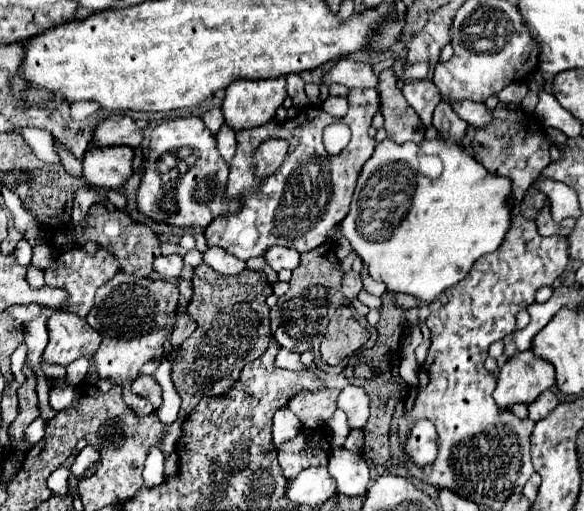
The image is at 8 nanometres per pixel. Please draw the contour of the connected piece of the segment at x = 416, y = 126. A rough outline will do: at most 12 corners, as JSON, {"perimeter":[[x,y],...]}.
{"perimeter":[[393,69],[379,73],[377,91],[387,137],[423,141],[425,127],[397,87]]}

